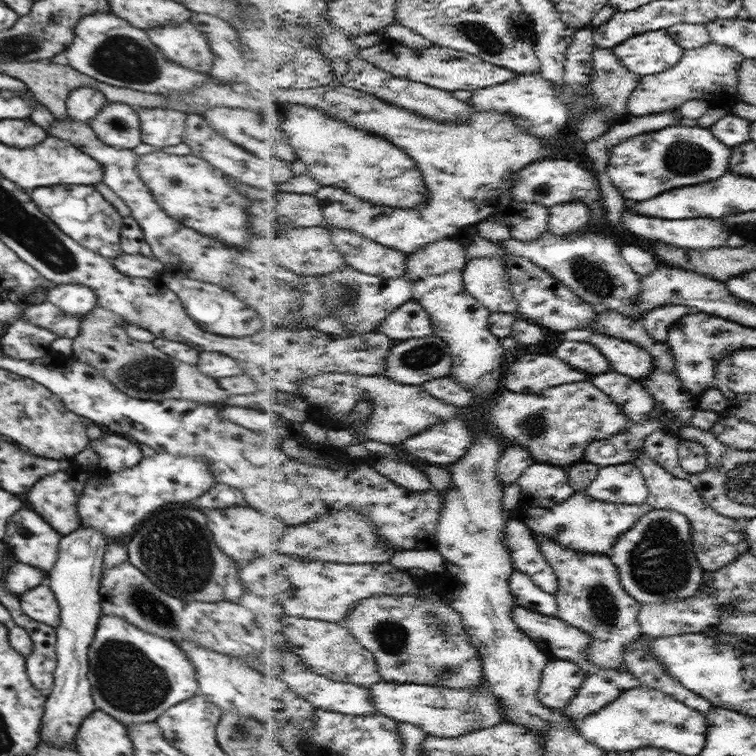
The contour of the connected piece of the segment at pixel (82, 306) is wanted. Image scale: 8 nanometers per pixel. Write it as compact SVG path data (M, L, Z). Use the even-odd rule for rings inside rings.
M63 284L48 292L48 302L64 314L83 316L98 305L96 293L83 284Z

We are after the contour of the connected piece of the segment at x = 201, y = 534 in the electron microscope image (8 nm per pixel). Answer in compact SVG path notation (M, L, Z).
M181 502L164 504L148 513L128 544L127 561L148 575L164 592L183 601L237 602L247 600L239 564L216 548L201 508L181 508Z

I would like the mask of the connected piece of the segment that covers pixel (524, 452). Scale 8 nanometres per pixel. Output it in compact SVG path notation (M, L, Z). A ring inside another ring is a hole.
M523 444L508 445L499 464L500 481L504 485L519 482L524 473L537 462L537 458Z

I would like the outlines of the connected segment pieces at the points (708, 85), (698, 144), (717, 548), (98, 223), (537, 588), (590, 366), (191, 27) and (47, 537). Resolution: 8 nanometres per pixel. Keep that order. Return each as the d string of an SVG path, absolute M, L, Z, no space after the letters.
M711 40L706 46L687 50L683 60L674 68L660 74L643 76L643 82L629 102L630 117L678 109L686 102L705 97L737 100L739 69L744 59L745 56L740 51Z
M674 125L627 138L610 152L609 173L616 186L627 199L646 201L683 186L716 181L729 171L731 148L709 128Z
M648 452L634 459L633 463L639 466L646 476L648 487L652 492L648 498L650 508L679 510L691 518L694 527L695 549L705 571L713 573L715 570L723 569L750 549L744 529L745 523L728 518L708 506L703 494L700 494L691 481L672 474L671 470L656 462L656 459L652 458Z
M95 185L50 186L40 188L30 194L36 206L52 220L56 226L75 240L80 246L100 254L107 259L113 259L123 253L121 247L121 230L123 216L118 214L113 204L110 204L98 192Z
M516 569L512 575L511 589L518 605L541 612L548 616L560 614L559 599L544 590L527 572Z
M564 340L564 344L560 344L557 348L558 356L564 358L566 362L572 362L572 366L576 366L578 370L588 370L588 374L604 374L611 372L612 363L608 356L604 355L604 351L590 342L570 342Z
M194 22L149 28L147 35L170 62L188 70L211 73L210 66L214 59L212 51Z
M22 508L8 520L3 542L18 562L49 574L59 553L60 533L46 524L36 512Z

